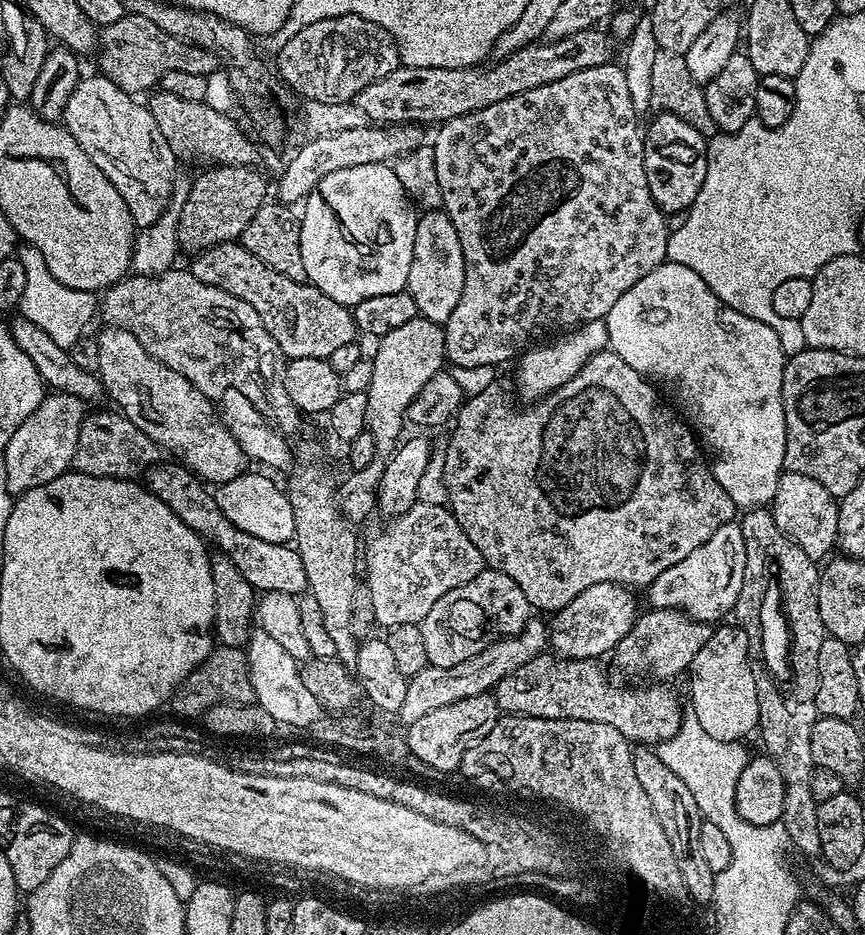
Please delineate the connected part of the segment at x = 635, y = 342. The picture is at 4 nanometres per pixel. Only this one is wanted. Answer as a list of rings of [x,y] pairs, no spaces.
[[[671,262],[659,264],[657,268],[650,270],[650,274],[646,274],[646,278],[638,278],[638,282],[634,282],[634,286],[630,286],[630,290],[626,290],[626,294],[622,294],[622,298],[618,298],[618,302],[614,302],[614,306],[610,306],[606,323],[608,326],[608,348],[616,352],[618,358],[622,358],[622,362],[626,362],[626,366],[634,366],[634,370],[638,370],[638,374],[642,374],[646,379],[651,380],[653,385],[663,389],[666,396],[666,391],[668,391],[667,399],[679,409],[688,427],[696,433],[699,443],[710,453],[710,467],[714,478],[726,490],[726,494],[730,494],[737,509],[747,510],[771,505],[774,494],[778,490],[780,473],[785,471],[784,455],[786,454],[786,414],[782,402],[782,378],[784,377],[786,351],[784,352],[784,344],[780,341],[781,333],[777,329],[766,326],[766,322],[762,322],[758,318],[750,318],[746,314],[726,306],[714,294],[714,290],[710,290],[710,286],[706,286],[706,282],[702,282],[702,278],[698,278],[698,274],[694,274],[694,270]]]

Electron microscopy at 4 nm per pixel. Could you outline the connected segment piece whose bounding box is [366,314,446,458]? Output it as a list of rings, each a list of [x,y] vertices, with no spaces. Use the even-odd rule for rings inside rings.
[[[417,314],[410,322],[390,330],[390,334],[379,337],[376,356],[371,357],[374,378],[370,378],[366,398],[367,431],[371,432],[374,448],[381,457],[387,458],[396,451],[401,439],[400,431],[406,428],[406,417],[410,402],[418,398],[418,390],[430,382],[445,367],[444,329]]]

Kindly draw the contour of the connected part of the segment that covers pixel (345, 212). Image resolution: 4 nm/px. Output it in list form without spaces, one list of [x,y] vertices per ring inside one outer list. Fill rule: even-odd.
[[[391,163],[350,166],[328,174],[302,204],[300,237],[302,266],[306,266],[307,283],[314,285],[326,298],[354,306],[378,294],[403,292],[408,287],[410,262],[414,258],[414,234],[417,209],[409,200]]]

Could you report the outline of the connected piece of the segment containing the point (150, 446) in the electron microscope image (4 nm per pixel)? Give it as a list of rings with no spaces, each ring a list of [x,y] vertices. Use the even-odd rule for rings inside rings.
[[[96,412],[85,415],[82,430],[78,434],[78,446],[74,450],[72,468],[94,478],[113,480],[136,480],[143,477],[152,465],[162,460],[162,450],[126,418],[123,412]]]

